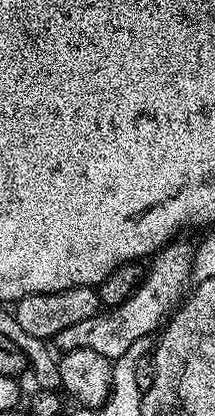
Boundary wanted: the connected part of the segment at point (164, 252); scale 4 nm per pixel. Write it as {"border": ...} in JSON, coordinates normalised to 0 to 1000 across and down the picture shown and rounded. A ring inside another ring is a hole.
{"border":[[[823,575],[795,589],[763,591],[707,611],[651,688],[619,700],[605,719],[586,719],[558,733],[488,740],[419,767],[381,767],[381,776],[344,776],[344,786],[307,786],[307,796],[270,796],[270,805],[251,813],[256,837],[284,851],[349,839],[414,839],[456,844],[456,853],[535,863],[581,851],[623,827],[623,815],[707,810],[767,779],[772,764],[860,712],[856,683],[893,675],[898,615],[898,591],[874,591],[851,575]]]}

